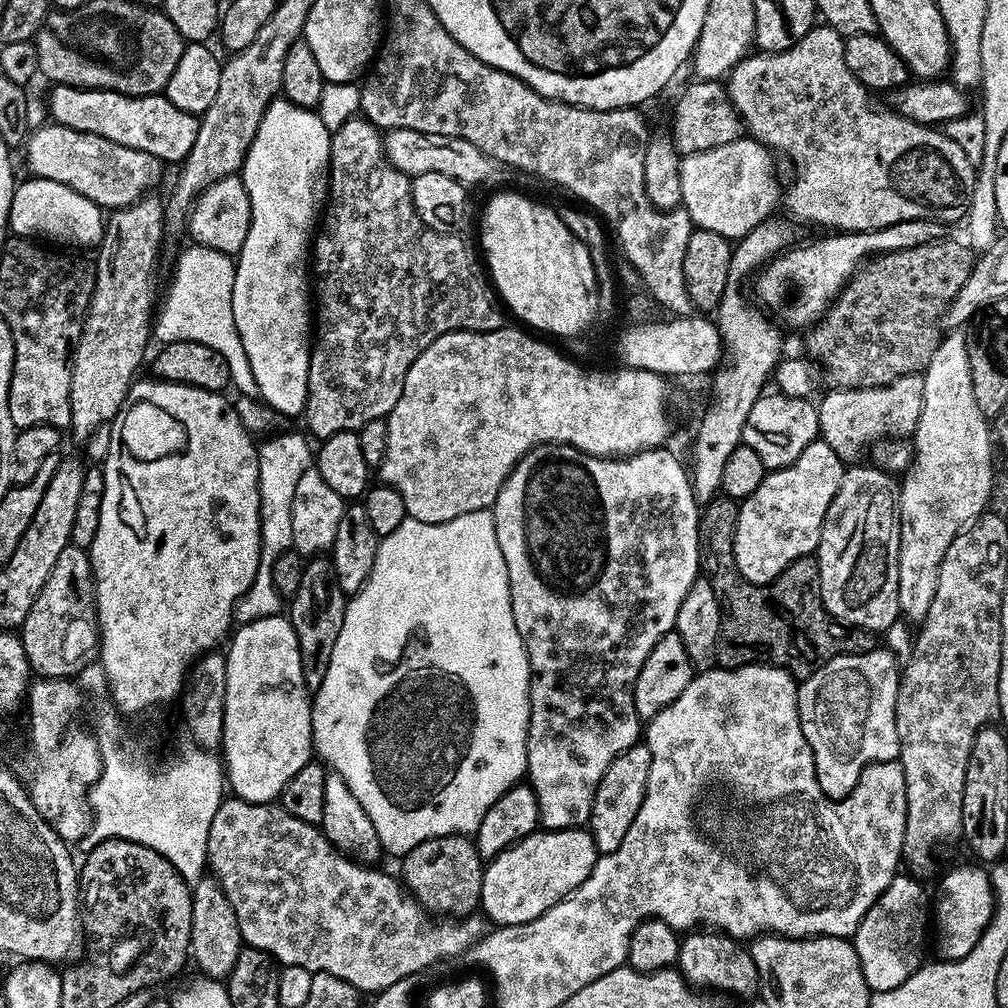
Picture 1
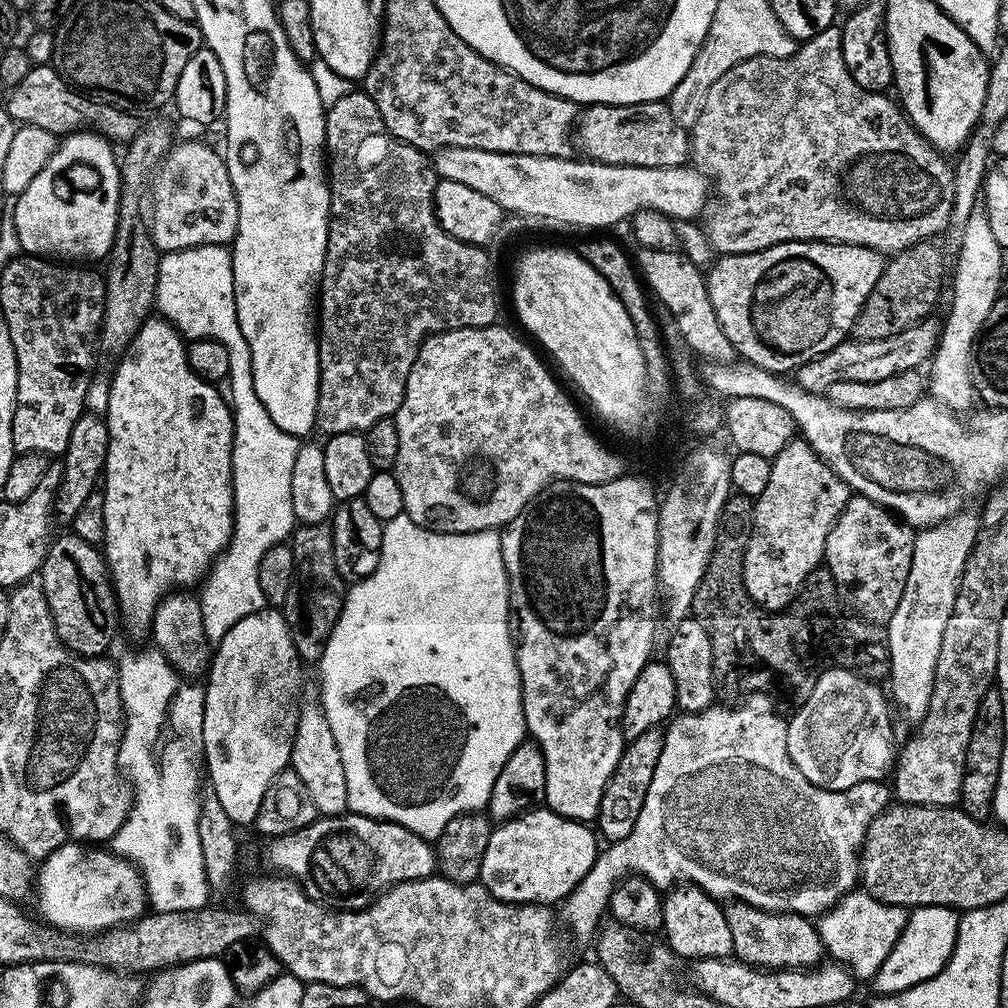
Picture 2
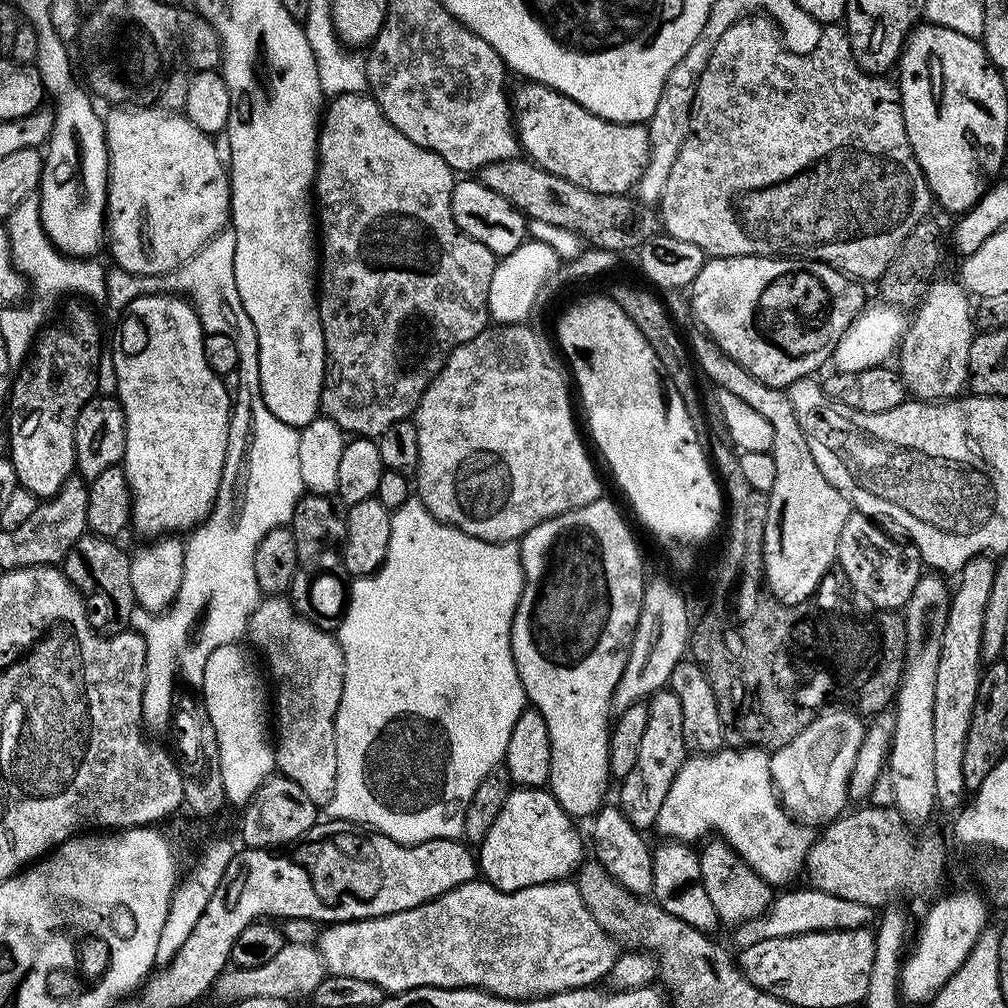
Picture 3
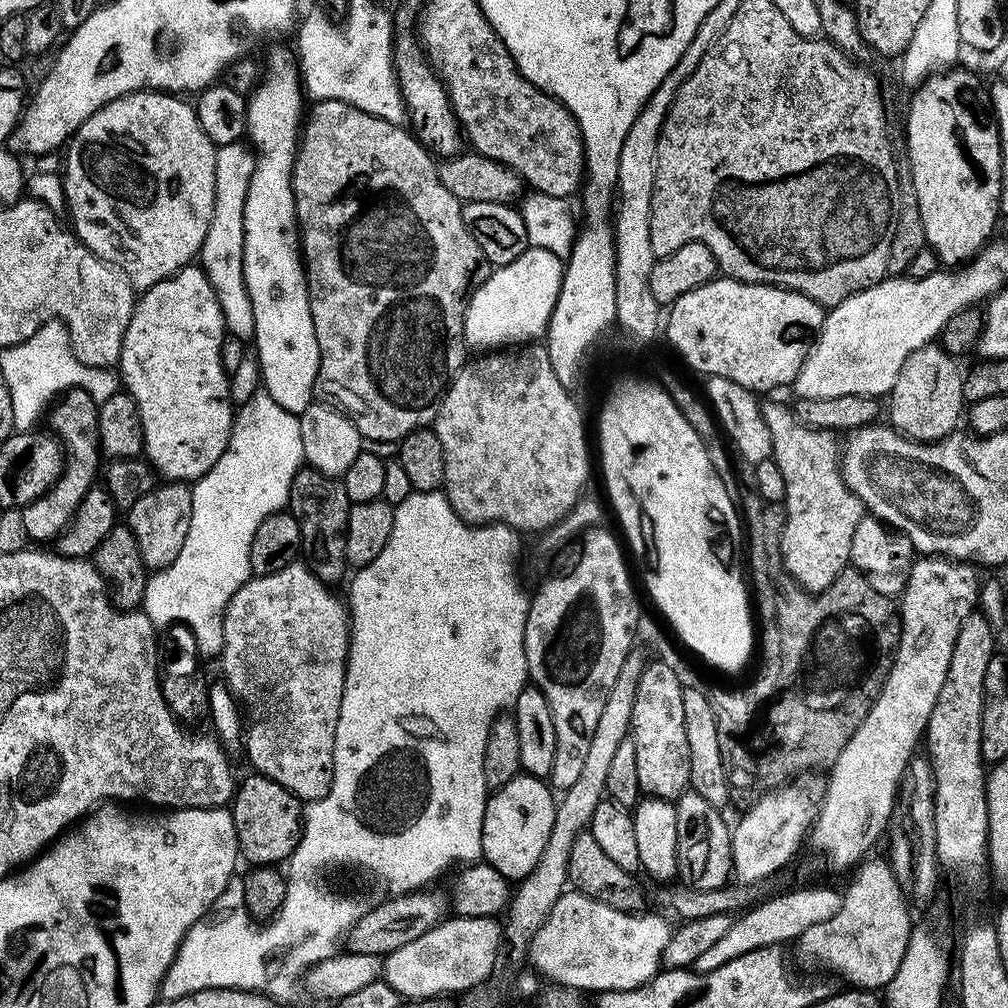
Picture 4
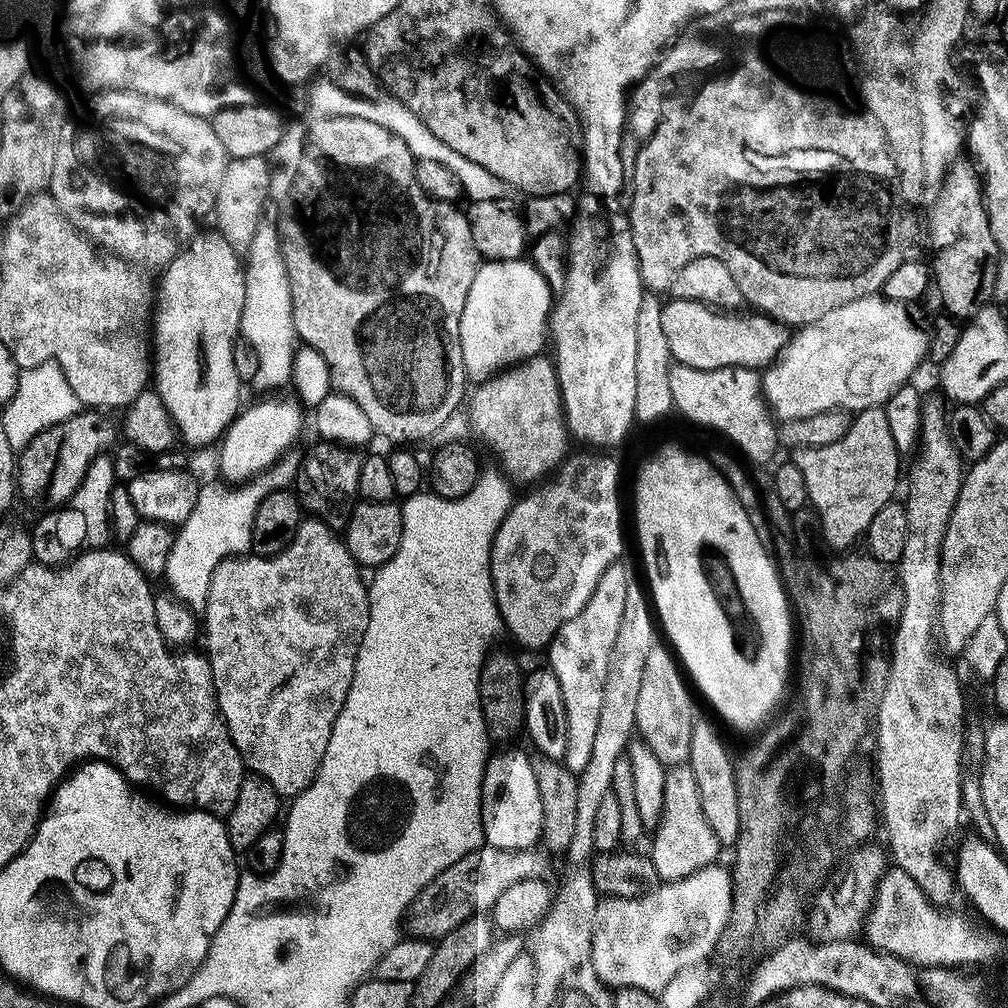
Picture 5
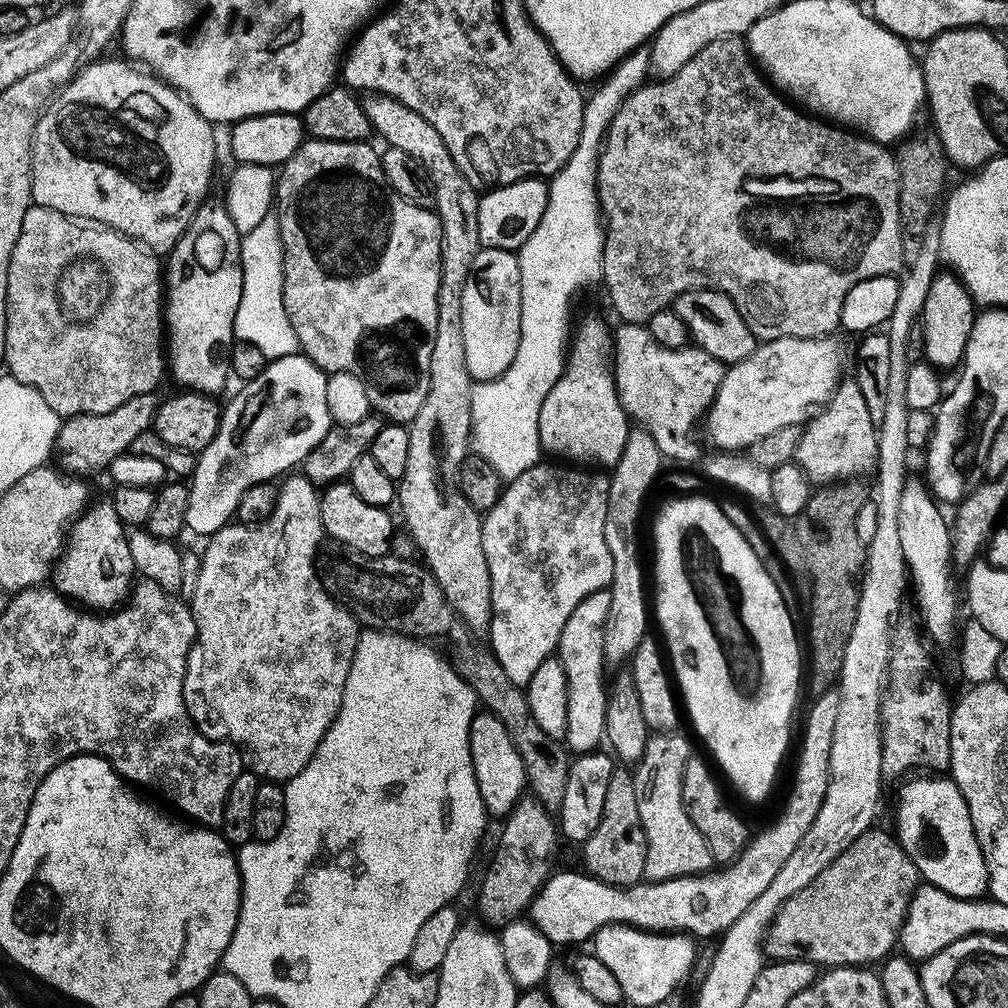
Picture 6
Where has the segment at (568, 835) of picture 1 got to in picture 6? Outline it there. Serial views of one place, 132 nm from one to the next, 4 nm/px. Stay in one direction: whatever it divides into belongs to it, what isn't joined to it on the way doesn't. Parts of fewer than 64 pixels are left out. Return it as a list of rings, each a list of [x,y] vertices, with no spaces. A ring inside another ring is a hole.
[[[487,710],[477,711],[470,724],[470,754],[474,774],[478,782],[480,797],[485,809],[499,818],[507,817],[512,808],[525,795],[525,764],[522,755],[515,748],[509,731],[503,726],[501,719]]]

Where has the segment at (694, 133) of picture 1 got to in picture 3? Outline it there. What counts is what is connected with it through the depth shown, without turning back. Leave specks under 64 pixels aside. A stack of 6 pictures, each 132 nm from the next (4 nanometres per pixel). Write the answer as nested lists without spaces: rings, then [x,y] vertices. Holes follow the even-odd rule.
[[[524,82],[516,93],[514,91],[511,93],[510,99],[514,109],[516,137],[520,140],[523,155],[532,163],[594,194],[623,196],[635,189],[640,175],[646,170],[646,162],[650,154],[650,138],[644,124],[619,124],[610,122],[606,118],[598,118],[570,97],[555,92],[553,88],[547,88],[545,84],[535,82]]]

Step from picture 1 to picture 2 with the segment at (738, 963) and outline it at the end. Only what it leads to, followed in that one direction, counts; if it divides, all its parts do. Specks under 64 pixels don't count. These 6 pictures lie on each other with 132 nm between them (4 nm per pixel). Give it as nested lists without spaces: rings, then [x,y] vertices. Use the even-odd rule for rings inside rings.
[[[681,882],[663,897],[663,902],[662,936],[677,957],[684,959],[685,956],[688,962],[692,962],[705,956],[728,958],[733,955],[730,922],[726,922],[726,914],[721,901],[715,896],[706,894],[696,884]]]

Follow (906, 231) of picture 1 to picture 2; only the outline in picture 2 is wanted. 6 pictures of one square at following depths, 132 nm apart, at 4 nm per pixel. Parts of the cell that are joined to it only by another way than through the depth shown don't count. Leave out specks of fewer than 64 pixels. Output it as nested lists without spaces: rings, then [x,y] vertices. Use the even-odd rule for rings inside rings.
[[[791,240],[785,244],[775,244],[761,252],[751,252],[741,256],[721,255],[719,259],[707,269],[706,279],[708,281],[710,302],[714,306],[714,314],[718,314],[718,322],[722,322],[722,330],[726,334],[726,338],[736,347],[737,357],[743,358],[749,364],[757,364],[758,367],[766,369],[767,372],[777,374],[795,373],[796,369],[804,363],[826,354],[827,351],[849,339],[851,332],[848,331],[851,328],[853,331],[857,327],[862,306],[866,302],[870,290],[874,290],[878,278],[882,278],[886,263],[885,253],[873,248],[854,246],[853,244],[828,244],[824,240]]]

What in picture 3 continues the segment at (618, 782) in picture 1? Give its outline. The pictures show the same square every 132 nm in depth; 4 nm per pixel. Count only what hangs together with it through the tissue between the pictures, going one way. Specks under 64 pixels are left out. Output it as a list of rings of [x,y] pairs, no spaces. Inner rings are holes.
[[[670,690],[655,692],[647,701],[648,717],[646,734],[642,734],[642,750],[638,750],[638,762],[630,774],[619,781],[620,800],[618,807],[635,828],[648,830],[655,825],[658,810],[666,802],[666,794],[683,766],[690,745],[684,739],[682,730],[682,706],[678,703],[678,694]]]

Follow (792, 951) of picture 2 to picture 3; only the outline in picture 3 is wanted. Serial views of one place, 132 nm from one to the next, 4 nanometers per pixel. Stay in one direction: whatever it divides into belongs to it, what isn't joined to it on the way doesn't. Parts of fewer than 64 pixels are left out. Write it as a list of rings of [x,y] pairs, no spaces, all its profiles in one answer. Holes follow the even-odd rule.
[[[712,838],[704,846],[705,848],[701,847],[698,852],[700,881],[702,886],[706,886],[706,894],[710,894],[710,902],[714,902],[714,910],[718,914],[720,924],[737,926],[764,915],[774,901],[773,885],[768,884],[745,860],[742,860],[727,840]]]

